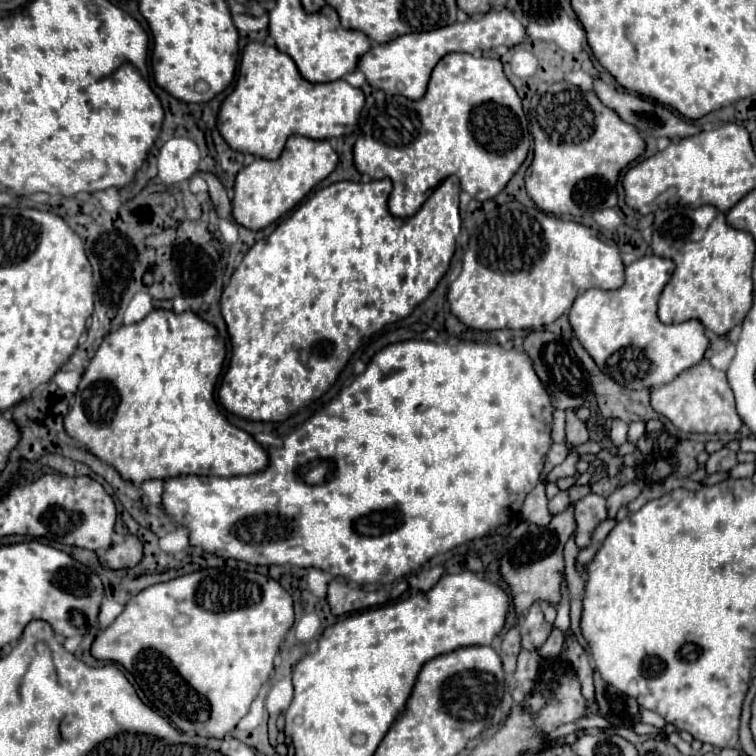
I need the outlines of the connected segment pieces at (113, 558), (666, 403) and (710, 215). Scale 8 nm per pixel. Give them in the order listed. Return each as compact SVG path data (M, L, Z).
M125 536L125 542L113 544L103 558L105 558L105 566L111 570L133 568L143 558L143 544L137 536Z
M701 360L699 364L687 368L669 384L651 388L651 406L657 414L665 416L673 422L673 426L687 434L717 434L721 430L737 432L743 426L735 412L735 398L727 384L725 372L715 370L709 360Z
M715 206L683 208L683 226L681 208L667 208L655 212L651 248L657 256L675 262L675 272L663 288L657 308L663 324L679 324L695 318L717 336L725 336L743 322L753 300L751 268L755 238L749 232L733 230Z

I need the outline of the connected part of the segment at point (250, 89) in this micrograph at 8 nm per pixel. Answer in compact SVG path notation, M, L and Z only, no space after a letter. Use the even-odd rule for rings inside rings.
M249 42L243 48L235 88L219 108L217 130L233 150L277 160L287 138L293 134L315 140L351 134L359 122L363 104L363 92L345 80L327 84L307 82L289 54L277 50L275 46Z

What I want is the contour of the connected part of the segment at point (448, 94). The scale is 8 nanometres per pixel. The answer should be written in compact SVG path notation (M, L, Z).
M451 52L443 56L433 68L429 88L423 98L409 100L405 96L385 96L383 102L371 106L361 122L359 138L353 146L355 168L371 178L391 178L393 190L389 194L389 212L399 218L413 216L427 200L429 192L455 174L461 180L461 188L475 200L495 198L511 176L519 170L529 152L529 130L523 114L521 98L513 84L503 74L503 64L493 58Z

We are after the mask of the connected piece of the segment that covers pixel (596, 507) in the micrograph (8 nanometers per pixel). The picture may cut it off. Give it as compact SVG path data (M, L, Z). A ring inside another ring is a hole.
M587 494L575 504L575 522L577 522L577 544L579 548L589 546L591 532L599 522L607 518L607 508L605 508L605 498L597 494Z

